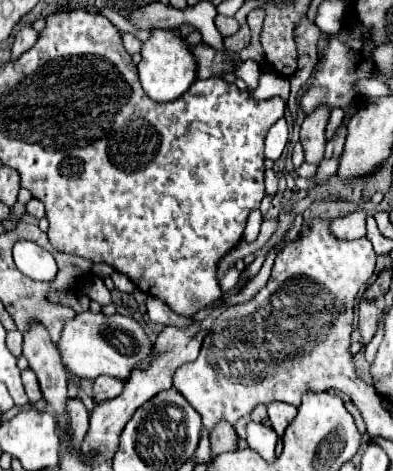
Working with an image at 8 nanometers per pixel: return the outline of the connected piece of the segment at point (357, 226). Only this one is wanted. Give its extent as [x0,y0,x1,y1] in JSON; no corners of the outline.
[329,211,366,240]

